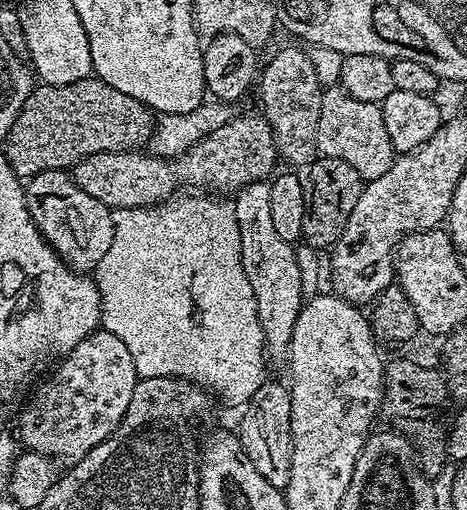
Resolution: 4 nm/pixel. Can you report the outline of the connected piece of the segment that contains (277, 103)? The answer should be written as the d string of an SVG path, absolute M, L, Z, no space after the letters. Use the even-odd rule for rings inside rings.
M304 46L301 47L283 48L266 67L264 64L259 75L260 110L273 127L278 156L284 162L286 159L293 169L308 168L309 164L318 158L317 138L323 94L321 82L315 73L312 54Z

